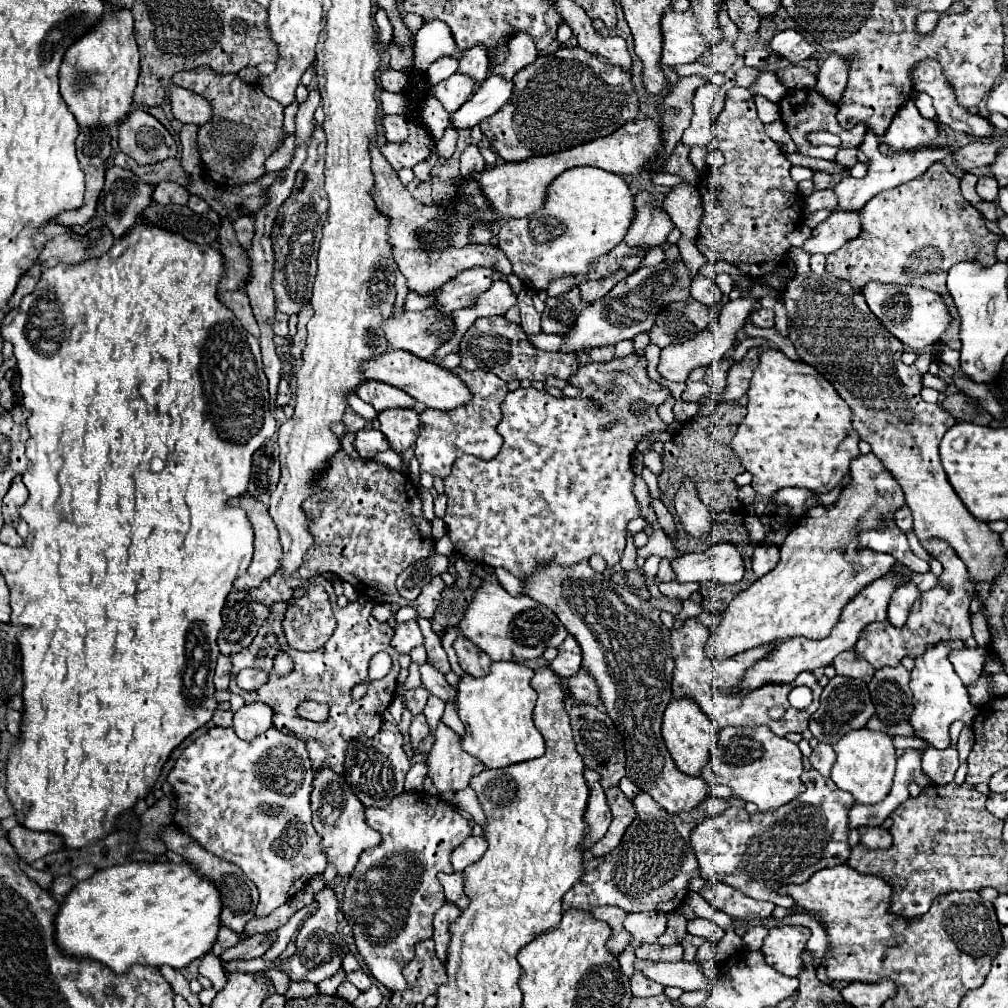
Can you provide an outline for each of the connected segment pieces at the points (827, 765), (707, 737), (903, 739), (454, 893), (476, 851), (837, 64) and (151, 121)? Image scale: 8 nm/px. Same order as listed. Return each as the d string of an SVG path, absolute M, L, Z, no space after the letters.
M818 744L818 746L812 750L812 754L810 754L812 766L814 766L822 776L828 776L828 774L830 774L830 770L832 770L832 766L834 766L834 758L836 758L836 754L834 754L834 748L832 748L830 744Z
M674 698L668 704L662 720L662 738L678 770L696 776L710 756L710 750L716 744L716 736L718 736L718 726L714 724L714 720L706 718L706 714L702 714L702 710L698 710L698 706L690 702L690 698Z
M894 736L893 744L896 749L902 750L907 748L916 748L924 751L929 747L926 741L915 736Z
M452 872L452 874L438 874L438 880L444 888L446 900L458 904L462 910L468 906L468 896L464 894L464 882L462 882L462 872Z
M470 836L464 844L460 844L452 852L454 870L464 870L472 862L476 862L484 852L486 852L486 838L484 836Z
M830 54L820 66L820 74L818 74L818 82L816 82L818 94L822 94L826 100L838 104L842 98L842 92L846 88L846 76L848 76L846 60L836 54Z
M134 110L118 128L118 146L138 164L156 164L176 156L178 146L166 126L144 110Z

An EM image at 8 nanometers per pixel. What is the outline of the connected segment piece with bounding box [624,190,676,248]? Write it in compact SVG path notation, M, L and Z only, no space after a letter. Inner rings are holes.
M642 190L636 194L636 218L624 238L630 246L658 246L664 244L668 234L674 230L674 222L664 212L660 200L656 200L650 192Z

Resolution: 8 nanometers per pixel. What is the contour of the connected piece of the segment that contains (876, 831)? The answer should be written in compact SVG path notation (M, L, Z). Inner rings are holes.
M862 826L858 828L860 832L860 844L870 848L870 850L880 850L880 848L888 848L892 844L892 836L888 830L884 828L870 828L870 826Z

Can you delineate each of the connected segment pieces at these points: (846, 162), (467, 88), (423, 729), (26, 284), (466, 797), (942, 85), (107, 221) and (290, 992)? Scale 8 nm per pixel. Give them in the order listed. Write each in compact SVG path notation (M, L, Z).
M848 148L848 150L838 150L835 160L842 164L846 169L851 169L857 162L858 148Z
M454 72L450 78L436 84L434 96L444 104L448 112L454 112L458 110L458 106L462 106L462 102L466 102L466 98L470 98L470 94L474 94L474 90L474 78L470 78L468 74Z
M416 714L412 716L412 724L410 724L410 740L412 740L412 748L416 750L418 742L428 736L430 728L428 728L428 722L426 722L426 716L424 714Z
M34 264L34 266L20 278L20 282L18 282L18 286L16 286L16 290L14 290L12 298L10 298L10 304L8 304L10 310L20 306L20 300L22 300L26 294L30 294L30 292L34 290L38 278L40 278L40 264Z
M470 786L456 794L456 808L466 810L474 818L474 822L480 824L482 828L486 826L486 814L484 814L484 810L482 810L482 806L478 802L478 796L474 794L474 790L470 790Z
M922 60L918 68L914 68L914 88L918 92L926 92L932 96L938 120L952 130L974 134L980 138L994 136L994 126L986 116L970 114L970 110L962 108L954 100L954 92L948 80L942 74L942 68L934 60Z
M118 166L106 168L106 184L98 198L98 216L116 240L122 238L138 214L152 204L152 194L154 184L134 180L130 170Z
M290 982L286 990L286 998L310 998L318 994L318 988L312 982Z

